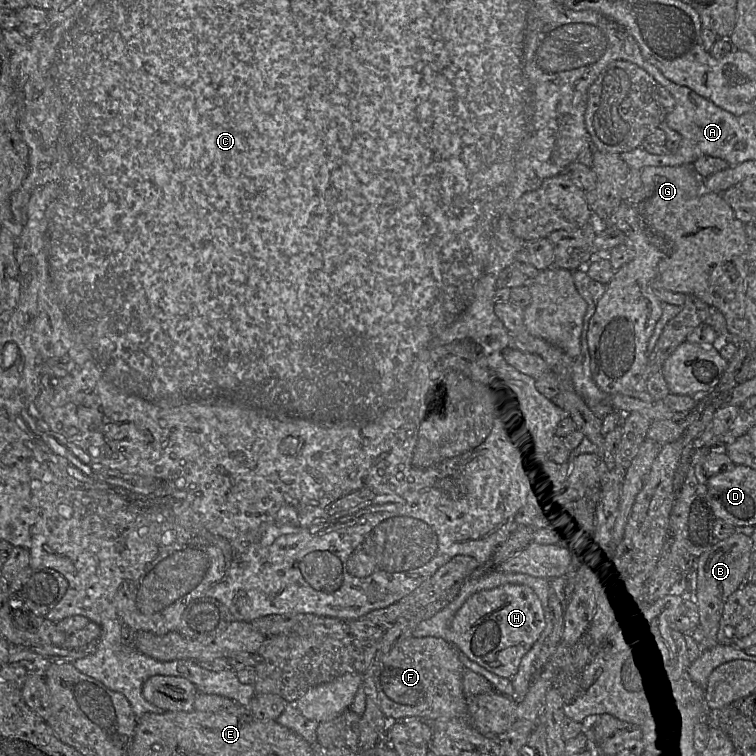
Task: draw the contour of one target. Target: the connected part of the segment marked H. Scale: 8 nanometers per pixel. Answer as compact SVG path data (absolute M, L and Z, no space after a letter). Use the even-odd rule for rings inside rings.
M509 583L469 597L451 621L449 643L454 644L468 659L489 672L511 679L518 672L521 659L538 640L545 627L545 612L535 592L528 586Z

